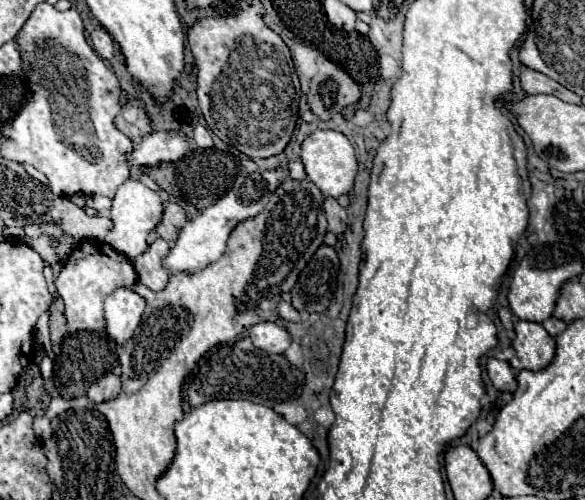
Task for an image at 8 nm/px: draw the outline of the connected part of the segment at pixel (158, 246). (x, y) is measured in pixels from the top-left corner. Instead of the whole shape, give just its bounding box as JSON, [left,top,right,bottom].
[132,239,168,291]

